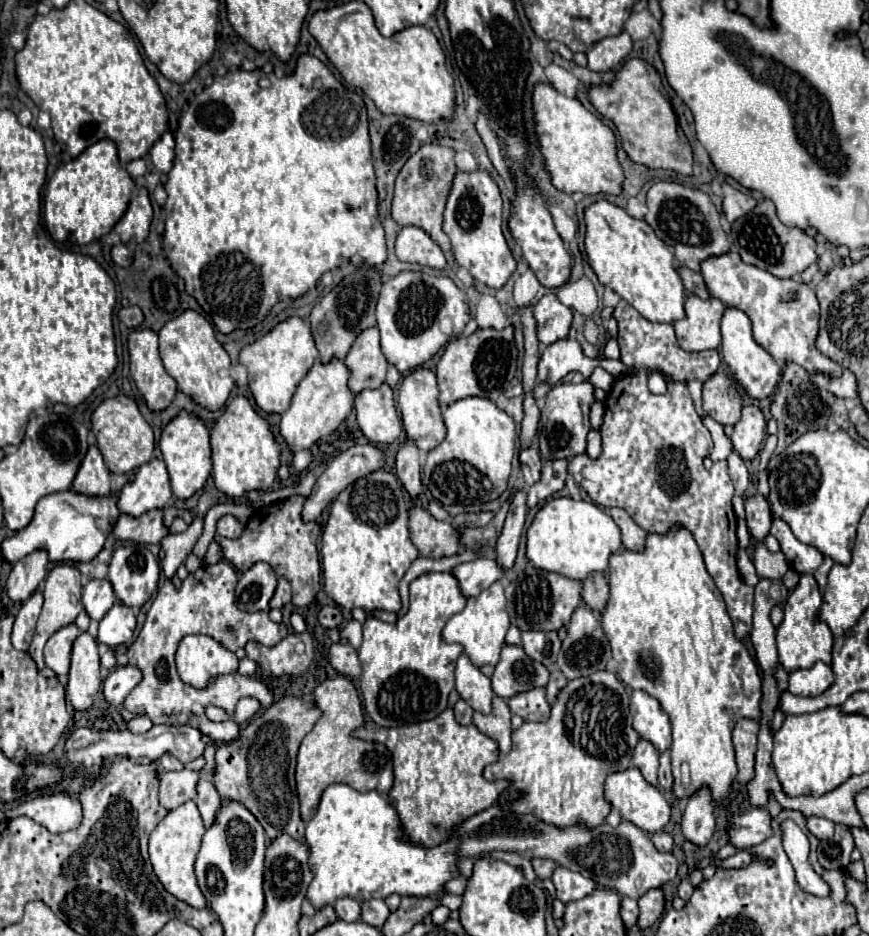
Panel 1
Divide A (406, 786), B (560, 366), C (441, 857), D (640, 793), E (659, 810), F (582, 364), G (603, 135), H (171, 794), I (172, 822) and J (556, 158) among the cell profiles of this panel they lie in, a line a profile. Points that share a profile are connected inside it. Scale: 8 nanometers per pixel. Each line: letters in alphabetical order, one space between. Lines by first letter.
A
B F
C
D E
G J
H
I

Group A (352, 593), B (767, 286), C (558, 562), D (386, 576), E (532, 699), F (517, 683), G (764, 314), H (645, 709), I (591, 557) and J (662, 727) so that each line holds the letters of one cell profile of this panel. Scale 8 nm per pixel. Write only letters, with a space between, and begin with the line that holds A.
A D
B G
C I
E
F
H J

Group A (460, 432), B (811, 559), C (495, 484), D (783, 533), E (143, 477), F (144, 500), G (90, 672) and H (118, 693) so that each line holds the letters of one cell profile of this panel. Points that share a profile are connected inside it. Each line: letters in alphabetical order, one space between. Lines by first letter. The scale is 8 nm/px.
A C
B D
E F
G
H

